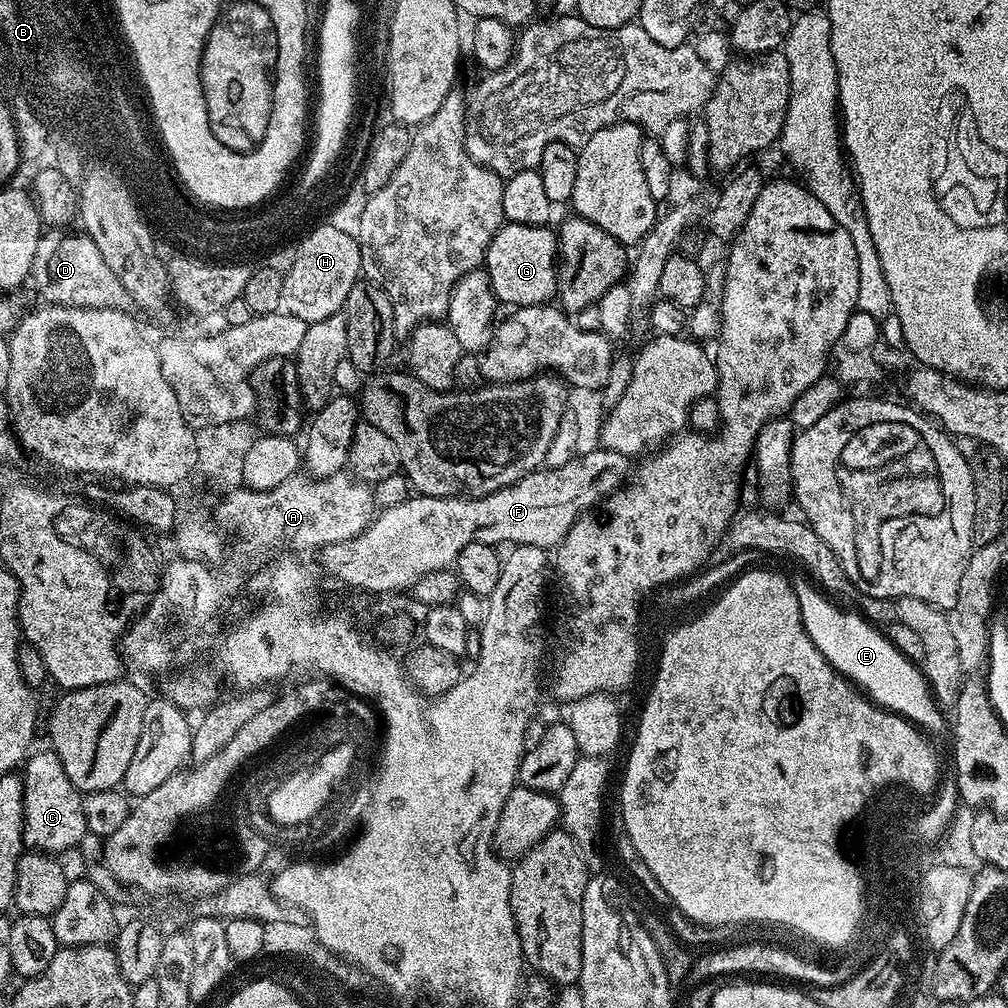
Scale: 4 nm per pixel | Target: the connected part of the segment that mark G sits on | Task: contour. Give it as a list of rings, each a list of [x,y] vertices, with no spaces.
[[[505,223],[494,234],[484,256],[483,267],[486,269],[490,286],[501,305],[510,305],[513,309],[530,307],[535,304],[547,305],[558,292],[558,236],[548,226],[526,226],[525,224]]]

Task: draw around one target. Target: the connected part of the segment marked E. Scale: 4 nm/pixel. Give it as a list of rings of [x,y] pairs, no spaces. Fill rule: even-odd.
[[[797,579],[794,587],[804,629],[814,646],[818,646],[818,650],[836,671],[863,689],[879,707],[915,722],[925,733],[933,734],[943,728],[945,731],[945,713],[932,699],[932,690],[923,671],[913,661],[898,654],[898,650],[894,650],[887,635],[877,625],[855,611],[843,612],[838,605],[827,600],[829,597],[811,579],[803,579]]]

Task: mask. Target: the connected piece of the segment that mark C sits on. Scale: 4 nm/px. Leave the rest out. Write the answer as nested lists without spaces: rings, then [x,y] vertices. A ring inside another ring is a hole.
[[[51,750],[45,752],[33,751],[27,757],[22,768],[22,779],[24,782],[24,842],[29,849],[49,854],[61,854],[67,848],[75,849],[79,845],[84,833],[88,831],[86,820],[82,818],[81,793],[66,778],[66,770],[62,770],[62,762],[58,754]]]

